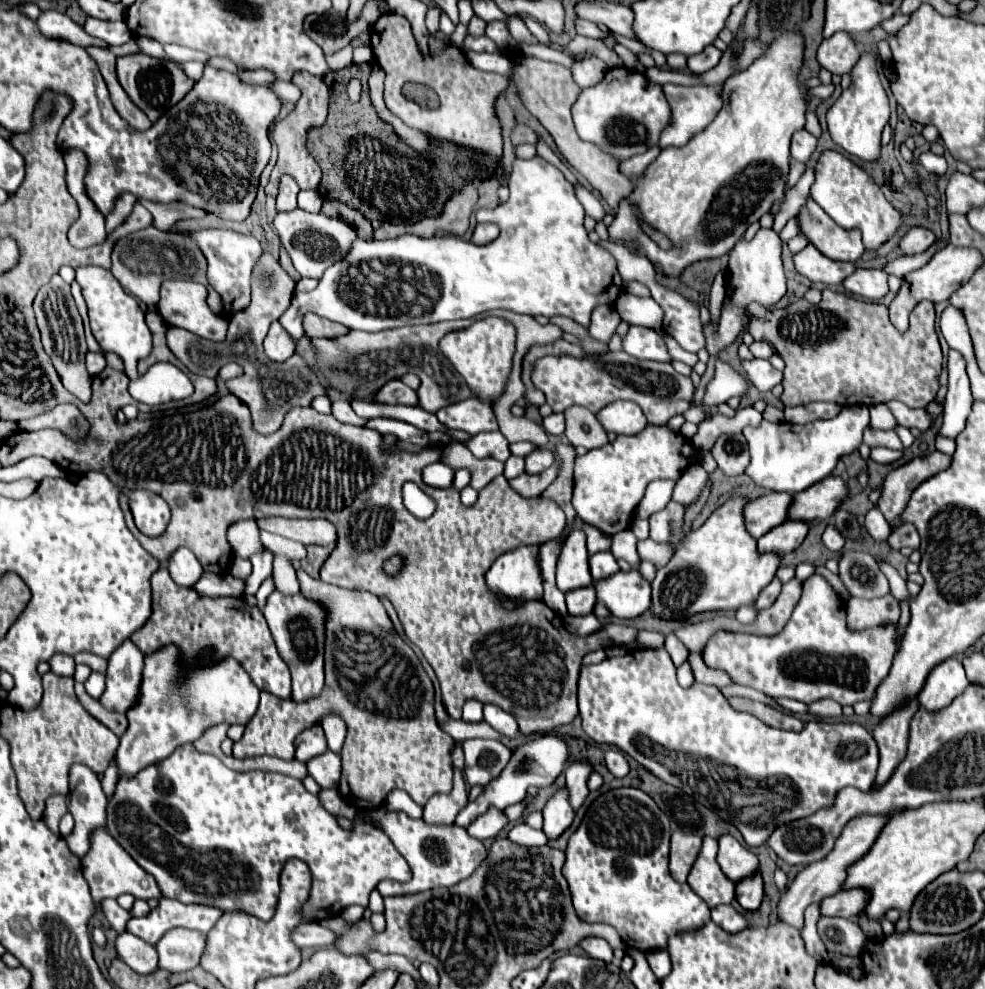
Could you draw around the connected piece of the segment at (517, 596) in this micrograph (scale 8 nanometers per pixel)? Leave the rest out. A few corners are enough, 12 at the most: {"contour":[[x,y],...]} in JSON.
{"contour":[[538,548],[502,554],[486,586],[508,612],[540,598]]}

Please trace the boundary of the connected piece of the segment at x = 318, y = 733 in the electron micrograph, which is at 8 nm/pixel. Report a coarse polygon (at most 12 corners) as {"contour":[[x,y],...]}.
{"contour":[[318,726],[296,738],[296,760],[308,762],[326,752]]}

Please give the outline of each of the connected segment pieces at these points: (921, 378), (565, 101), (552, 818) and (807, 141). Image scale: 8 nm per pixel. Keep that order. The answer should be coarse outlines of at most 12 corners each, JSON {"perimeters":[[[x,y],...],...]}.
{"perimeters":[[[822,292],[748,324],[786,362],[784,406],[924,408],[934,304]],[[514,56],[524,106],[616,210],[634,180],[578,138],[570,68]],[[564,788],[550,798],[542,830],[554,842],[570,828],[574,810]],[[808,130],[792,136],[792,156],[806,162],[816,148]]]}

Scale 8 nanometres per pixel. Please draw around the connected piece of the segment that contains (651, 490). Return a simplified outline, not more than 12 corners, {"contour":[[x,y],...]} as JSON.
{"contour":[[656,480],[646,488],[638,516],[664,510],[676,480]]}

